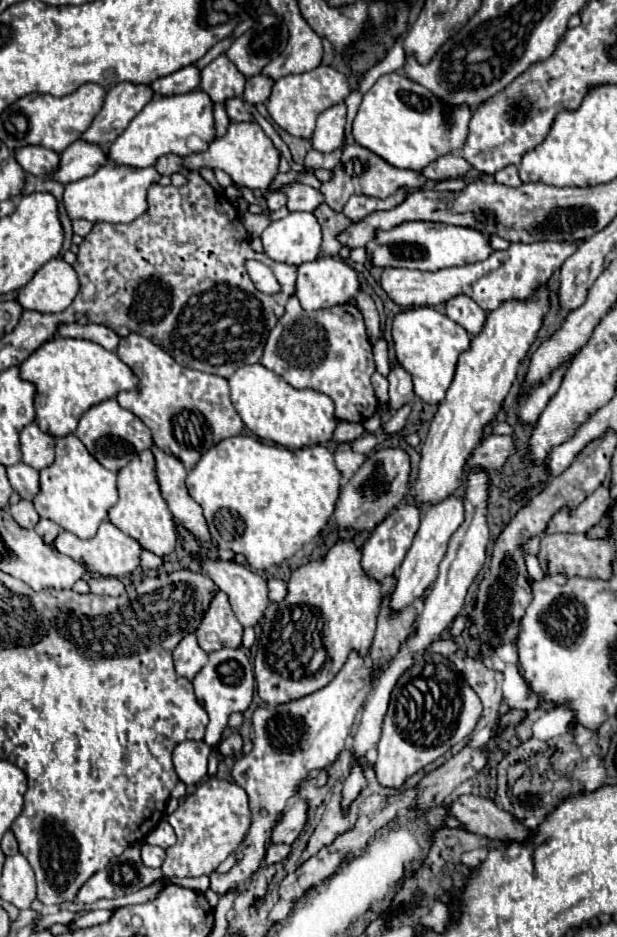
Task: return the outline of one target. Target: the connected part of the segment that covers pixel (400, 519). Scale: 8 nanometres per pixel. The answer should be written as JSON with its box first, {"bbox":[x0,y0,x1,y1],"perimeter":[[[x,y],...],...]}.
{"bbox":[361,505,421,581],"perimeter":[[[415,505],[411,507],[401,507],[395,509],[375,531],[373,535],[365,541],[363,549],[361,549],[361,569],[365,569],[365,575],[375,579],[375,581],[383,581],[385,577],[393,575],[395,569],[401,565],[401,561],[405,559],[405,553],[409,551],[409,545],[413,543],[413,537],[419,529],[421,523],[421,513]]]}

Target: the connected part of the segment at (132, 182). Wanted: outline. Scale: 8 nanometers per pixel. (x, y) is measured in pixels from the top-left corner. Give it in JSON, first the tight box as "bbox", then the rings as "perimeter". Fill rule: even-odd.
{"bbox":[65,163,161,223],"perimeter":[[[107,163],[95,175],[81,181],[67,183],[65,209],[71,219],[87,219],[91,223],[131,223],[147,209],[147,189],[161,179],[155,167],[149,169],[125,169],[125,165]]]}

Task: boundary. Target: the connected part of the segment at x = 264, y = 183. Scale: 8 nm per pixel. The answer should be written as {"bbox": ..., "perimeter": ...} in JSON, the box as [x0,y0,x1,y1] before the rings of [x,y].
{"bbox":[183,123,279,191],"perimeter":[[[231,123],[227,135],[223,135],[221,139],[215,139],[207,151],[197,153],[193,157],[185,157],[183,167],[191,169],[191,171],[197,171],[199,167],[221,169],[227,175],[231,175],[231,179],[237,185],[265,191],[269,187],[269,183],[273,181],[273,177],[277,175],[279,151],[275,149],[271,139],[263,133],[263,129],[257,123]]]}

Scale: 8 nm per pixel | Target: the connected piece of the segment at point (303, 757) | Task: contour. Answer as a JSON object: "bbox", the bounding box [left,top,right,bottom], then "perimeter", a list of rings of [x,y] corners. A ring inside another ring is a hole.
{"bbox":[209,653,373,895],"perimeter":[[[351,653],[343,669],[335,675],[335,679],[327,687],[303,699],[277,705],[277,707],[259,707],[255,711],[253,749],[251,753],[243,755],[233,767],[235,783],[241,785],[249,795],[253,823],[245,837],[241,861],[227,875],[219,875],[219,873],[209,875],[209,889],[213,889],[217,895],[227,893],[229,889],[239,889],[263,865],[269,833],[277,823],[279,815],[283,813],[287,801],[295,795],[297,787],[305,779],[307,771],[325,769],[337,759],[339,751],[343,751],[345,739],[351,733],[355,717],[363,707],[365,697],[371,691],[371,685],[373,685],[371,673],[373,671],[365,667],[365,659],[359,657],[357,653]],[[261,809],[267,809],[269,815],[261,817],[259,815]]]}

